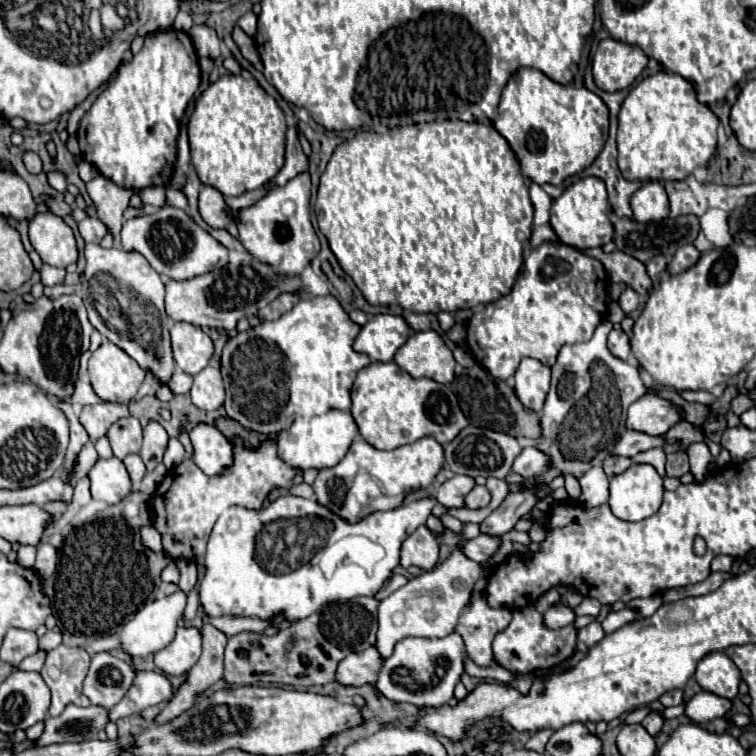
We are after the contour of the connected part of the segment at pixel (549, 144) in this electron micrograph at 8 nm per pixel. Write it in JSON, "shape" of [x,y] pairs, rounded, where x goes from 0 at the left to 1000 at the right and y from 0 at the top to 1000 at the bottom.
{"shape":[[[688,90],[672,106],[669,116],[664,119],[659,159],[653,161],[653,169],[680,196],[690,220],[690,230],[709,243],[743,243],[751,233],[780,220],[802,188],[802,167],[804,167],[804,143],[794,127],[788,127],[778,116],[762,116],[754,111],[746,114],[730,108],[722,98],[717,98],[709,90]]]}

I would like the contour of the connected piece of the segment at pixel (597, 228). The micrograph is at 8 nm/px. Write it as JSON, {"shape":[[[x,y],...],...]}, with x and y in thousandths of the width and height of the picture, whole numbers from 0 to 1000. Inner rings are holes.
{"shape":[[[778,233],[778,235],[765,238],[754,249],[749,249],[746,257],[738,265],[733,265],[728,296],[730,296],[733,307],[738,310],[741,320],[762,325],[767,331],[788,328],[788,325],[804,323],[812,312],[812,299],[804,288],[804,283],[807,283],[807,270],[804,270],[799,241],[794,235]]]}

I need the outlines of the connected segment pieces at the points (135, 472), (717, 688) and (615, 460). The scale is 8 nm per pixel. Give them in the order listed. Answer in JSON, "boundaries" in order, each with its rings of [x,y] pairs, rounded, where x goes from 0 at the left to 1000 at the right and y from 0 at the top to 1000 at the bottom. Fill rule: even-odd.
{"boundaries":[[[[169,601],[169,603],[164,606],[164,616],[167,616],[167,622],[169,622],[172,632],[175,632],[177,646],[180,646],[180,643],[185,640],[185,635],[190,632],[190,627],[193,627],[193,619],[190,619],[188,606],[185,606],[183,601]]],[[[942,862],[923,876],[921,902],[937,915],[968,926],[976,918],[979,886],[958,862]]],[[[807,603],[807,606],[802,606],[802,611],[799,611],[799,624],[804,627],[804,630],[815,630],[815,627],[823,627],[831,616],[836,614],[836,608],[833,606],[825,606],[825,603]]]]}

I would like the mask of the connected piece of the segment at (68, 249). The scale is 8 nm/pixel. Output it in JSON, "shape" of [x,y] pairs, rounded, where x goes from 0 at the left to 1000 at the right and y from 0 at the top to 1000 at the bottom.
{"shape":[[[48,283],[37,304],[45,331],[61,349],[87,354],[103,344],[103,328],[95,302],[74,283]]]}

